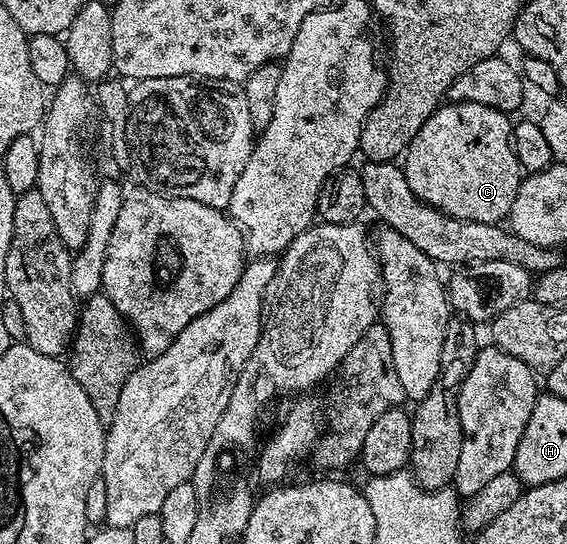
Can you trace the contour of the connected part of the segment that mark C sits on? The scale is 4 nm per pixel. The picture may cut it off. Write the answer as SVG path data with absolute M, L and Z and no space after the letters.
M475 102L443 103L417 131L401 161L413 195L461 221L490 225L510 214L521 170L511 146L512 122L502 108Z

